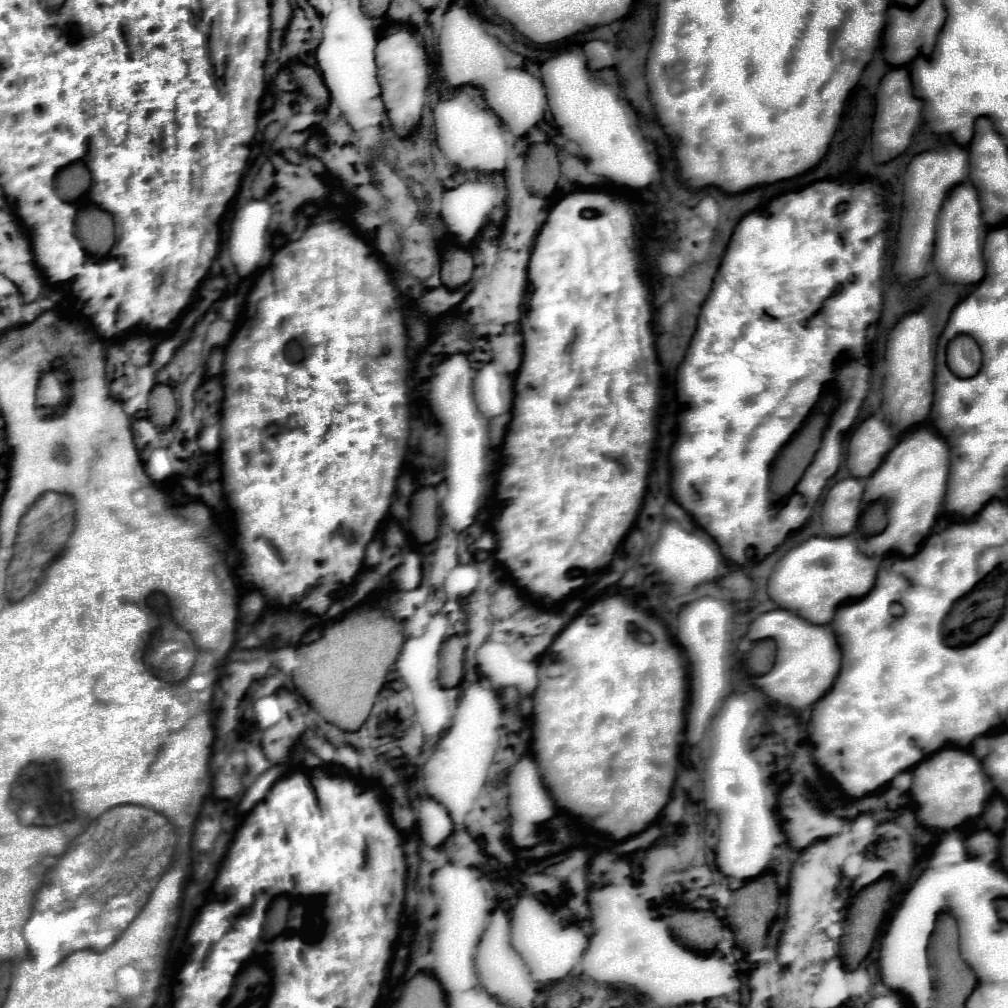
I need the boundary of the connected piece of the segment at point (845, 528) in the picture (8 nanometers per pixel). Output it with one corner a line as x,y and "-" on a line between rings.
847,477
837,481
825,495
821,521
825,535
849,535
859,519
865,479

